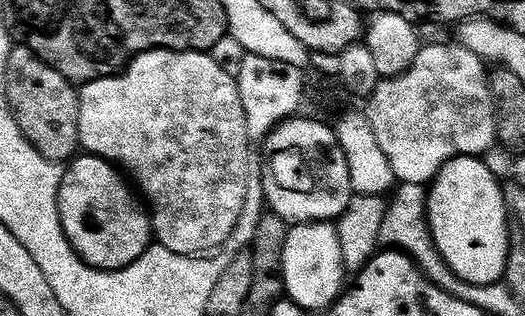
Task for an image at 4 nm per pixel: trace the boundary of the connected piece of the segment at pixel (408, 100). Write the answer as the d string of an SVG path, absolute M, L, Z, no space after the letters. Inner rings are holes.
M451 41L451 43L431 43L428 47L427 44L420 46L418 53L413 57L413 61L408 65L407 69L399 75L380 78L378 85L373 89L373 93L366 96L365 103L367 103L367 107L365 106L365 114L369 125L373 129L373 137L377 137L377 145L381 145L381 153L385 153L385 161L389 161L389 165L399 183L430 184L435 174L443 168L448 159L454 159L456 155L482 156L484 154L482 151L489 150L491 143L494 144L496 142L495 106L489 93L487 72L488 68L485 66L484 60L473 54L469 49L465 49L457 41Z

